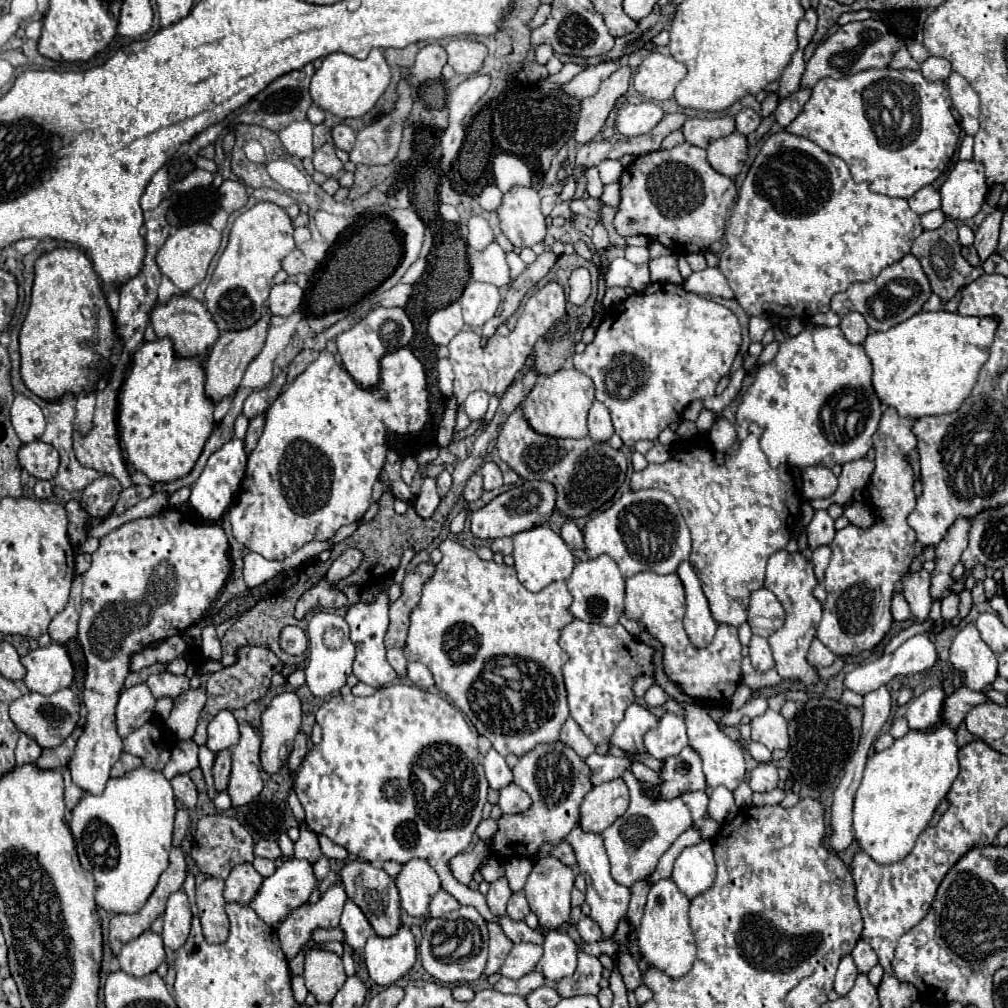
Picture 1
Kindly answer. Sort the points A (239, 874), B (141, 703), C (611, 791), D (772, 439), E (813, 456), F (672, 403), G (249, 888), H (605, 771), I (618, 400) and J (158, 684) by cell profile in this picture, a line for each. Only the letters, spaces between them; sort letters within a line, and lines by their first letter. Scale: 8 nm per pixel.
A G
B
C
D E
F I
H
J

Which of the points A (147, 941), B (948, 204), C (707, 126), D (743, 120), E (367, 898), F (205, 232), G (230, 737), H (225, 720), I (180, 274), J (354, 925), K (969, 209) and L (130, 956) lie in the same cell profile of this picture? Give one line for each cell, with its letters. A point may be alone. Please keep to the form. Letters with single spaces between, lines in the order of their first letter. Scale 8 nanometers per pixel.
A L
B K
C
D
E
F I
G H
J

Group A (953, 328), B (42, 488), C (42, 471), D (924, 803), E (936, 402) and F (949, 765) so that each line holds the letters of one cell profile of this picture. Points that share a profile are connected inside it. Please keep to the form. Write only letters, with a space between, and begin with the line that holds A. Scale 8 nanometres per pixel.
A E
B
C
D F

